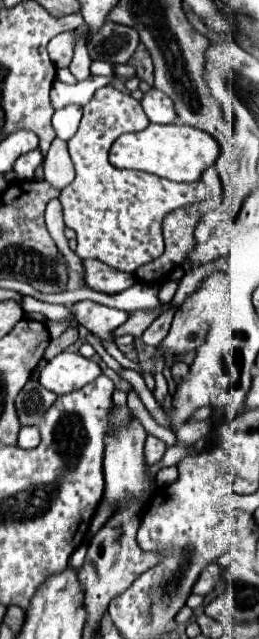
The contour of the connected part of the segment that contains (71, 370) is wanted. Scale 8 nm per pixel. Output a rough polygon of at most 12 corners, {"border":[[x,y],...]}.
{"border":[[63,351],[45,365],[39,383],[65,395],[95,381],[101,367]]}

